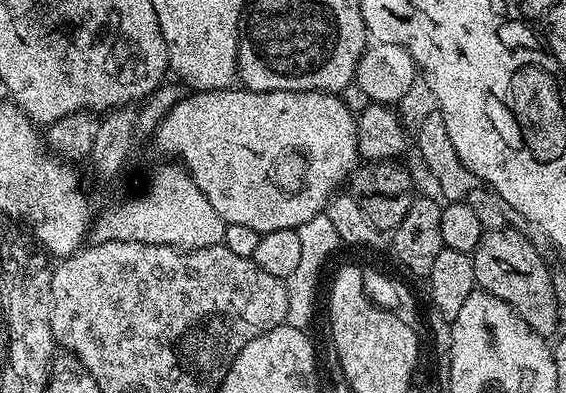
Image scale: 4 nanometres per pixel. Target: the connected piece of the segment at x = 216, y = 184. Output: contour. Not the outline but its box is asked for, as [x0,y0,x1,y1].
[153,89,361,235]

